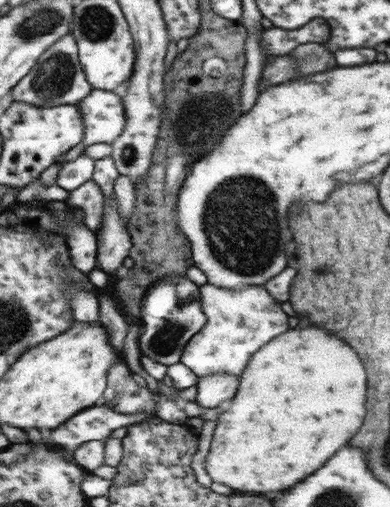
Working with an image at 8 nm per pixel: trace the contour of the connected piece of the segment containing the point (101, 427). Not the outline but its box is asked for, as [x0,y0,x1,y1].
[52,405,155,454]

